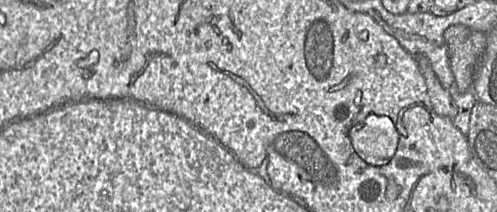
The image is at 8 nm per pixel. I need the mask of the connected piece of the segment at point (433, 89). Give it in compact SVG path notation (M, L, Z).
M425 57L418 58L418 62L426 81L428 96L434 112L439 116L453 119L458 109L449 89L442 86Z

